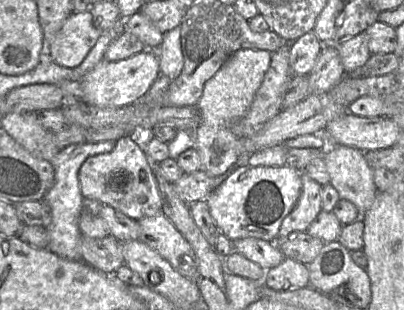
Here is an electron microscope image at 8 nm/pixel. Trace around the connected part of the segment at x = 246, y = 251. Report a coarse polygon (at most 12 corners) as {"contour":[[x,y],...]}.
{"contour":[[249,237],[234,251],[264,270],[285,258],[274,242]]}

